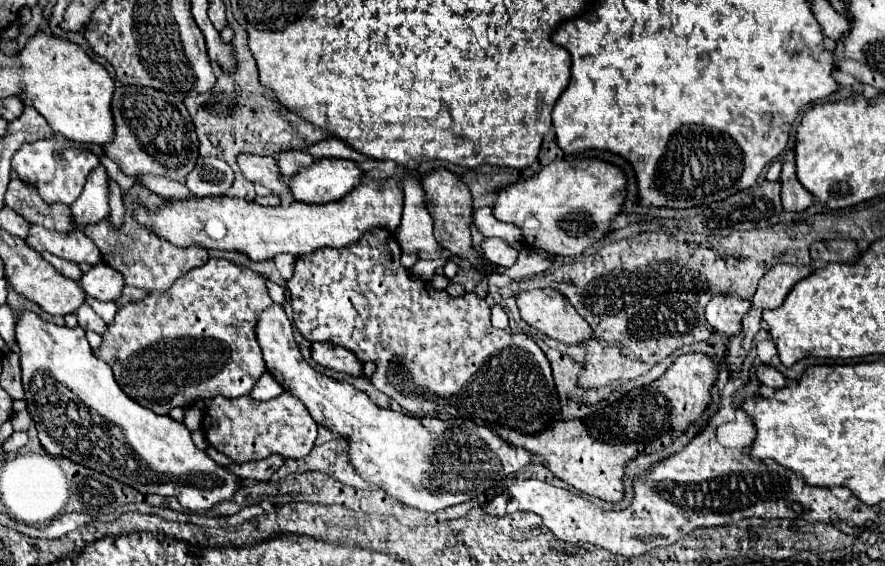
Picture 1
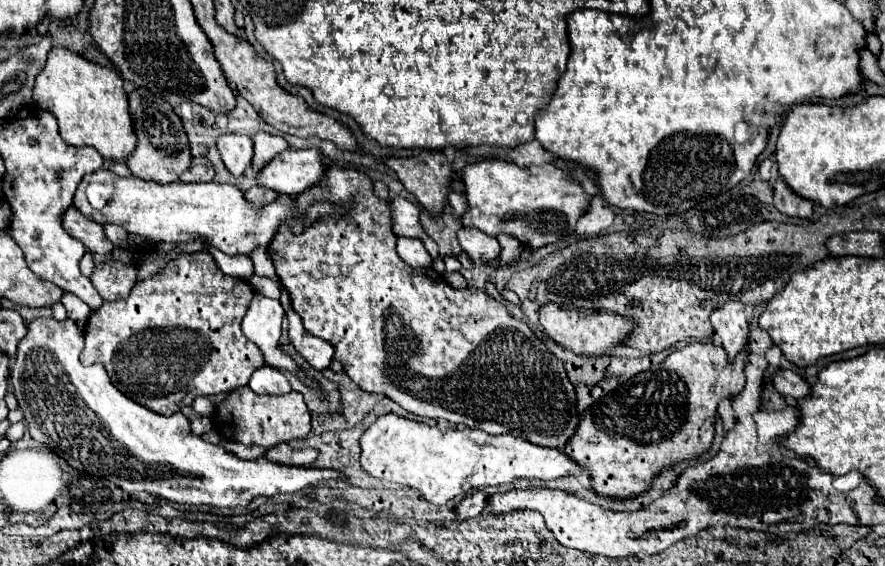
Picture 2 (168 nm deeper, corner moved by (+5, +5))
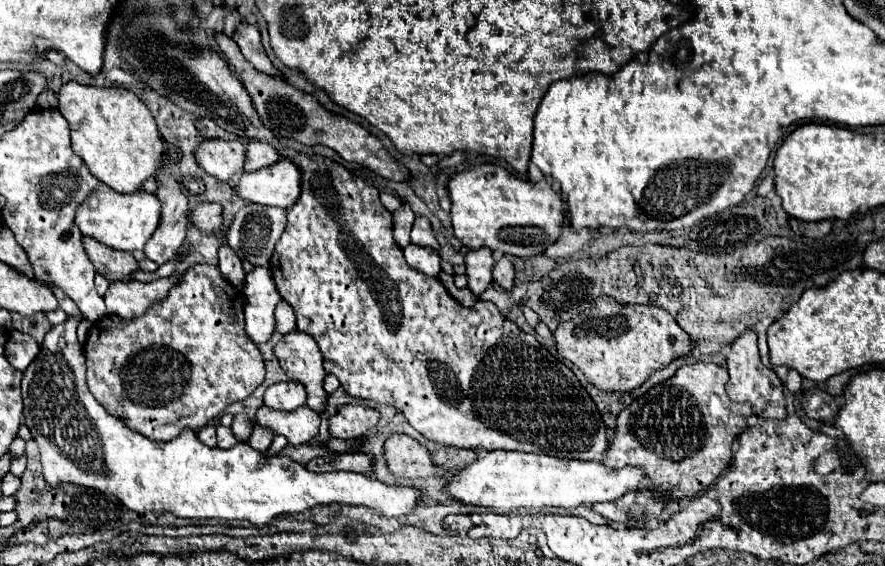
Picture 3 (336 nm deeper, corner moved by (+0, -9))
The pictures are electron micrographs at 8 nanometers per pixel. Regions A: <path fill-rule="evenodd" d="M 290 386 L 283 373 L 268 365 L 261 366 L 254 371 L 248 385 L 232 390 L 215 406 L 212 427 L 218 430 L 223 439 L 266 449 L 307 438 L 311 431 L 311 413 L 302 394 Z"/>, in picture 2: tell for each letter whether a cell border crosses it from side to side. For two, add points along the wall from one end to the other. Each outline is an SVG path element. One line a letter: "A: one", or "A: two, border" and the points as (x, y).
A: two, border (246, 385), (259, 394), (279, 395), (292, 390)

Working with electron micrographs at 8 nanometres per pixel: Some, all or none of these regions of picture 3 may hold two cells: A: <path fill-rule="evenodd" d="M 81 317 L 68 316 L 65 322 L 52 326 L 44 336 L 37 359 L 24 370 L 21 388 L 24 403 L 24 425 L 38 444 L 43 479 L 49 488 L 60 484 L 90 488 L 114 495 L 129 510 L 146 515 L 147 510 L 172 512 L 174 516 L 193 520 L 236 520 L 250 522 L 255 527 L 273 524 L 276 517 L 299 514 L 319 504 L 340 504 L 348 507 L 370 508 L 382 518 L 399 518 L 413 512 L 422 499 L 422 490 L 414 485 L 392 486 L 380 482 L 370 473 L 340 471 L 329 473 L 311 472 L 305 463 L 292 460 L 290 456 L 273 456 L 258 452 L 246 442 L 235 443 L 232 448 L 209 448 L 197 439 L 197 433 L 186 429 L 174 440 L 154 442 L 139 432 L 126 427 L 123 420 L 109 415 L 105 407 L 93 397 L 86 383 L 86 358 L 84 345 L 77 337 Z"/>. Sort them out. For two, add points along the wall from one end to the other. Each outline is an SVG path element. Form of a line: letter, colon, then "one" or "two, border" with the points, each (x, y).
A: one

